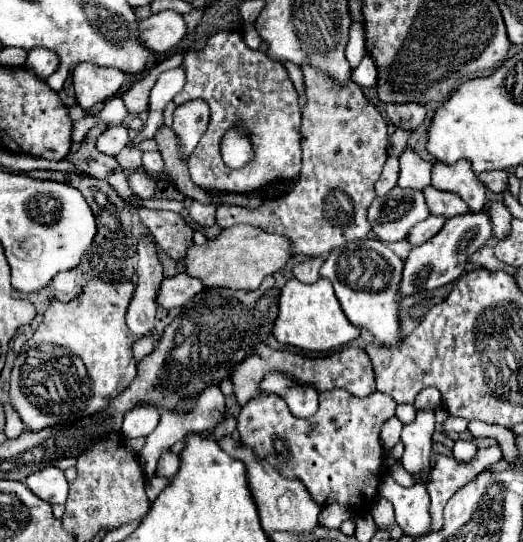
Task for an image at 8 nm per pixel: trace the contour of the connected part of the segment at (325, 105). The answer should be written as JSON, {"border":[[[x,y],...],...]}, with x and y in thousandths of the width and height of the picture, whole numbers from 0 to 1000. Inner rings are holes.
{"border":[[[587,116],[572,120],[579,131],[579,153],[583,153],[583,201],[579,201],[579,223],[576,223],[576,275],[579,275],[579,308],[572,319],[572,334],[564,338],[553,356],[545,356],[537,367],[507,367],[499,382],[476,386],[438,375],[415,375],[415,415],[423,423],[468,411],[484,415],[511,430],[541,434],[556,445],[556,463],[564,470],[587,470],[587,474],[618,474],[633,459],[648,456],[663,445],[698,441],[709,426],[702,408],[702,382],[717,367],[717,334],[725,330],[732,304],[740,297],[740,227],[721,205],[713,190],[702,186],[694,164],[663,149],[660,157],[644,157],[633,138],[625,138],[614,127],[602,127]]]}

